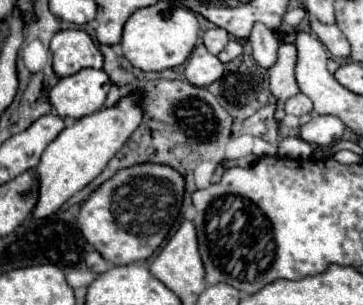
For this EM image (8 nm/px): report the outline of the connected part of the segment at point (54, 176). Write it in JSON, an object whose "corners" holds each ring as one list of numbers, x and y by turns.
{"corners":[[127,95,111,109,95,111,93,115,77,119,71,127,65,127,45,149,41,163,35,169,39,177,39,201,31,211,33,219,45,219,61,209,61,205,89,185,111,161,111,157,125,145,127,137,141,123,141,107,137,95]]}

